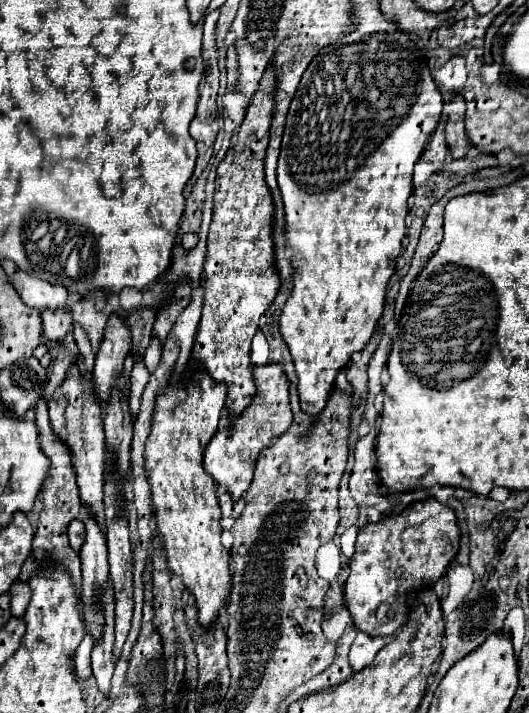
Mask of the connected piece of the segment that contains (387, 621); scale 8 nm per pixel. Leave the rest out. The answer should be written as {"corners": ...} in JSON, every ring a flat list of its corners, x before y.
{"corners":[[434,497,422,499,398,515,384,517,382,523,364,525,358,531,350,577,344,585,354,627,372,637,386,637,402,627,410,613,410,595,434,585,448,571,458,553,458,543,460,529,454,511]]}

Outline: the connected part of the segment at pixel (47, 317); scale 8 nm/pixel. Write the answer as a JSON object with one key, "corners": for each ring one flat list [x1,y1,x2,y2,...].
{"corners":[[60,307,58,311,42,311,42,325,46,339,62,341,72,327,72,313,66,307]]}

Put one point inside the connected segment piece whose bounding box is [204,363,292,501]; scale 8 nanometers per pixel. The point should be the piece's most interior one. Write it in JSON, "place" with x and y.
{"place":[230,456]}

